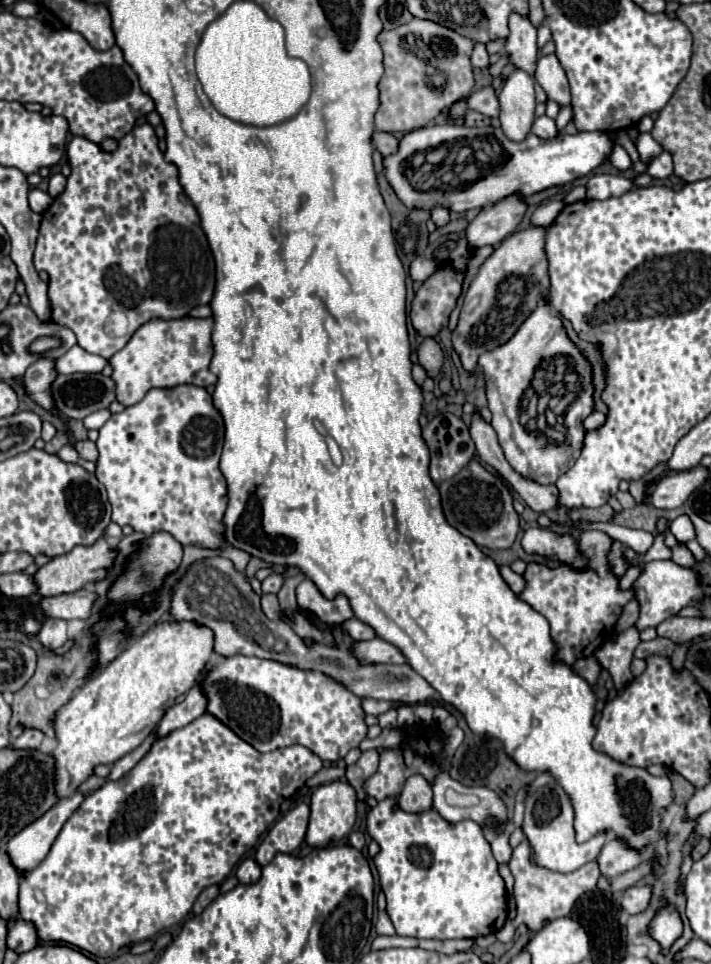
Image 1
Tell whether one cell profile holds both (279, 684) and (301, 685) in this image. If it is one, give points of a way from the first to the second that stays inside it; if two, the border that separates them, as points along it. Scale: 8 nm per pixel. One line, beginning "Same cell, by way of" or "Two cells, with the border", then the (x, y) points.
Same cell, by way of (290, 687)

